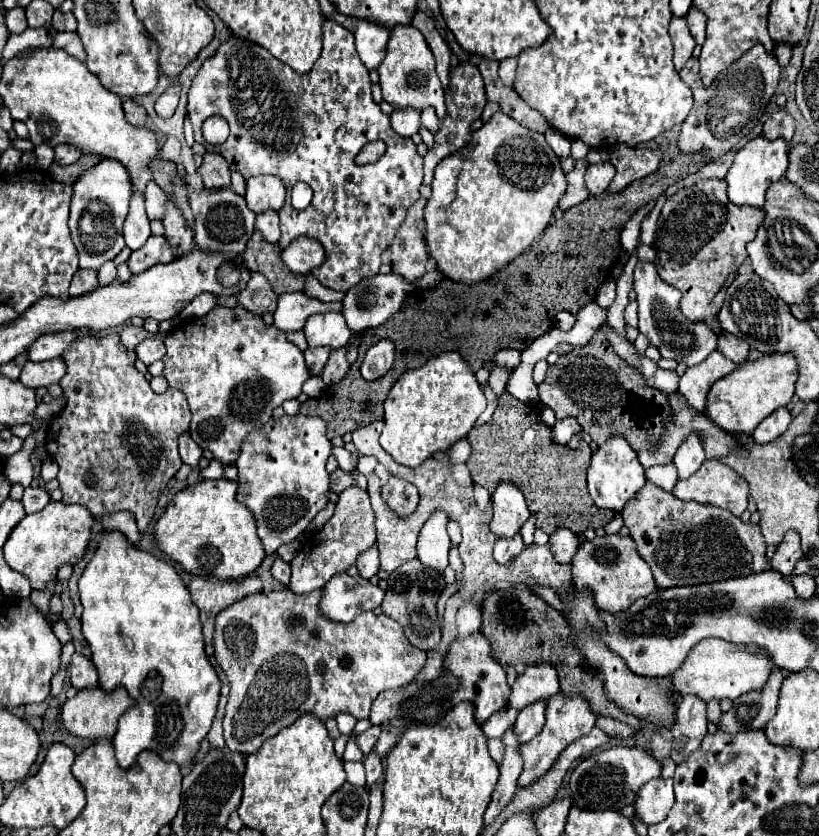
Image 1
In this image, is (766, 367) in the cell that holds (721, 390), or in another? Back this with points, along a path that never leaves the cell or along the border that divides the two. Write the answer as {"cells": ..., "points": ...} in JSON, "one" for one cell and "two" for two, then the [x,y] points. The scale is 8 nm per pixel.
{"cells":"one","points":[[743,377]]}

